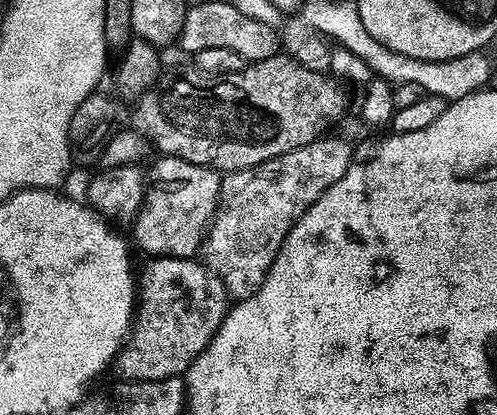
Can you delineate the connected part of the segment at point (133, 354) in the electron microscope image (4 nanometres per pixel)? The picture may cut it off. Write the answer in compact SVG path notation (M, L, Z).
M159 256L152 262L155 263L147 274L151 291L147 294L143 330L134 331L133 341L123 348L117 359L122 377L133 382L186 375L199 354L214 341L229 311L226 283L213 276L202 261Z

